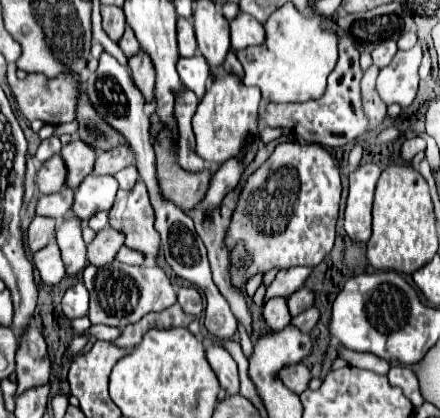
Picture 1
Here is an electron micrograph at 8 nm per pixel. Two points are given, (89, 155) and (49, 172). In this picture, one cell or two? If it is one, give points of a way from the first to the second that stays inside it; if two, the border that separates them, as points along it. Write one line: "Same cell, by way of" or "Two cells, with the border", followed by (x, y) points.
Two cells, with the border (60, 154), (60, 157), (63, 159), (66, 168), (66, 178), (64, 179), (64, 187)

